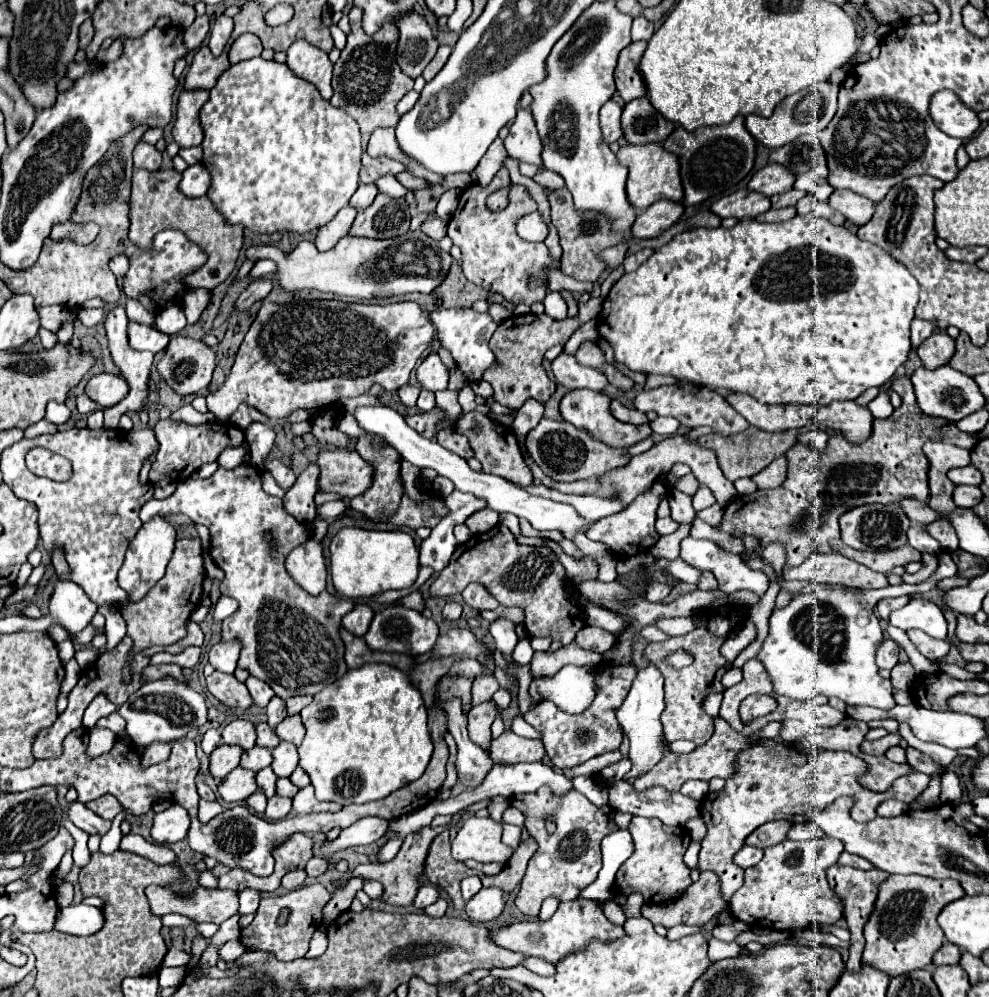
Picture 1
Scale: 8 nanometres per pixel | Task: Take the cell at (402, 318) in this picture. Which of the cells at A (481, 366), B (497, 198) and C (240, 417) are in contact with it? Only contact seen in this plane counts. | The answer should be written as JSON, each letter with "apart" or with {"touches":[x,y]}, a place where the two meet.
{"A":{"touches":[432,324]},"B":"apart","C":{"touches":[251,407]}}

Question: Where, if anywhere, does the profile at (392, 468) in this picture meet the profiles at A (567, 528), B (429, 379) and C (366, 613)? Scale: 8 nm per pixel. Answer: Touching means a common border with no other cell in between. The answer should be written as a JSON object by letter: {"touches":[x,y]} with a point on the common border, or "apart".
{"A":{"touches":[396,450]},"B":"apart","C":"apart"}

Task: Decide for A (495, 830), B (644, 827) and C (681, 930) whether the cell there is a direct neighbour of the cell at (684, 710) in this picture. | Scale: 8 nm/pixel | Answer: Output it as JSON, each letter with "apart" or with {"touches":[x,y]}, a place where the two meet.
{"A":"apart","B":"apart","C":"apart"}

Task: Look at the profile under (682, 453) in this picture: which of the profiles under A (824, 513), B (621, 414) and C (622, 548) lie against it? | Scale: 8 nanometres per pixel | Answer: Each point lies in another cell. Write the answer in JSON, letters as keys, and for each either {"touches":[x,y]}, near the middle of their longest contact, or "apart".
{"A":{"touches":[732,501]},"B":"apart","C":{"touches":[644,491]}}

